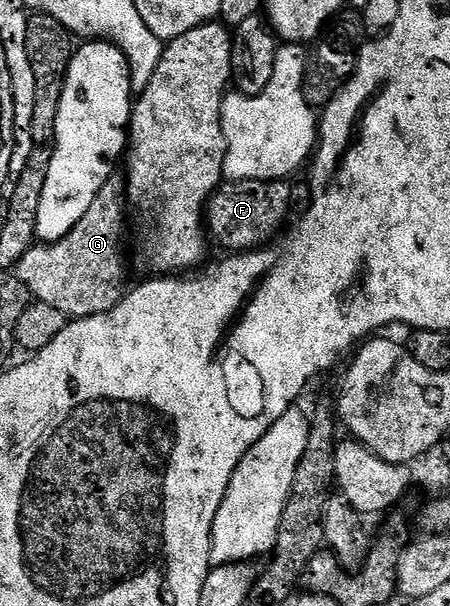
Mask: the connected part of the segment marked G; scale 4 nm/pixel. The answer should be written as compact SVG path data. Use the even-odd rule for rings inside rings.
M113 174L101 186L101 194L93 198L93 206L85 218L57 242L36 243L17 266L22 284L31 291L32 297L48 303L68 318L83 320L86 316L105 314L113 310L125 295L123 283L127 272L123 269L123 219L129 216L127 207L127 181L122 175Z

